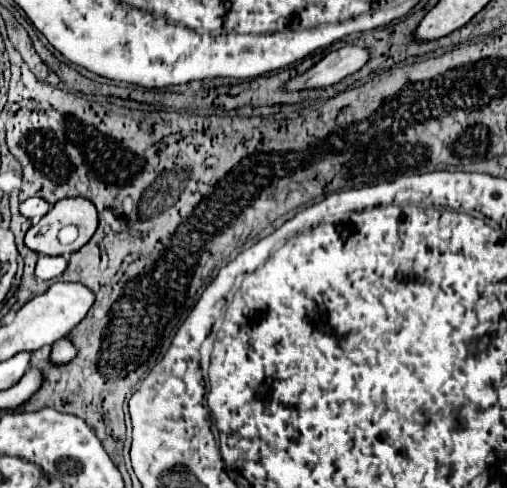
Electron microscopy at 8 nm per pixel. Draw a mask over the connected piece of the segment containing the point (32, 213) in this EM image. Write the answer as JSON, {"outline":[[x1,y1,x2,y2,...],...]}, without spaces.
{"outline":[[29,198,29,200,21,202,19,212,21,212,25,218,37,222,37,220,41,220,41,218,49,212,49,208,51,208,51,206,49,206,43,198]]}

